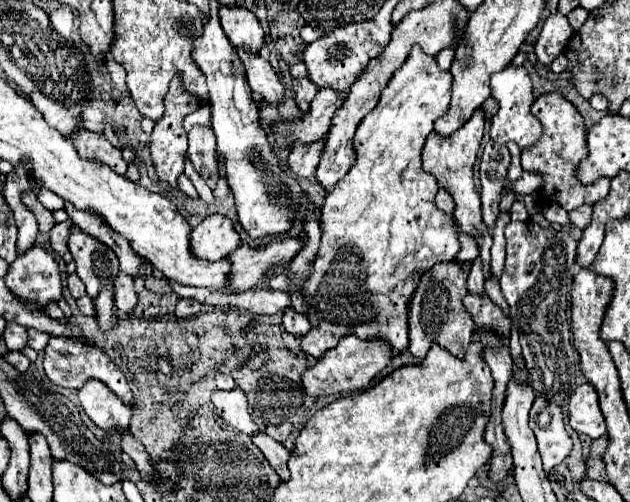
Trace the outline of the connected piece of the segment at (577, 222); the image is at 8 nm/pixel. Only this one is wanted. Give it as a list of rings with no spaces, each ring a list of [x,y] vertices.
[[[591,205],[589,207],[579,207],[579,209],[575,209],[575,211],[571,211],[569,213],[569,217],[571,217],[571,223],[575,225],[575,227],[579,227],[579,229],[585,229],[585,225],[589,225],[591,223]]]

